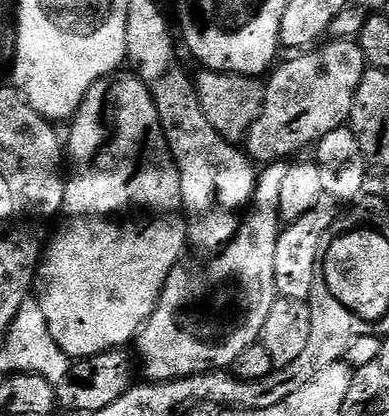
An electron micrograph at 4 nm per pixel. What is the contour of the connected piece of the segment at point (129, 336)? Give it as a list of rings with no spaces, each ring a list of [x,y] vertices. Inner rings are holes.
[[[116,75],[111,80],[99,81],[85,95],[84,102],[80,105],[80,110],[75,117],[71,118],[72,134],[66,137],[66,153],[72,156],[72,173],[67,178],[64,187],[64,207],[62,218],[64,222],[60,225],[60,230],[56,233],[56,238],[52,242],[47,242],[40,258],[39,266],[36,270],[34,282],[34,297],[42,307],[42,315],[46,315],[46,327],[50,327],[50,335],[54,335],[54,343],[62,347],[64,354],[69,359],[83,359],[93,357],[99,353],[119,350],[124,344],[131,342],[136,334],[140,332],[140,327],[144,320],[152,314],[156,306],[156,300],[160,297],[160,291],[164,286],[164,280],[172,272],[173,267],[181,260],[180,252],[186,246],[186,225],[181,217],[180,203],[180,173],[174,168],[171,153],[164,139],[164,133],[160,130],[160,120],[158,111],[154,107],[152,97],[148,93],[147,87],[143,85],[140,78],[135,75],[120,77]]]

